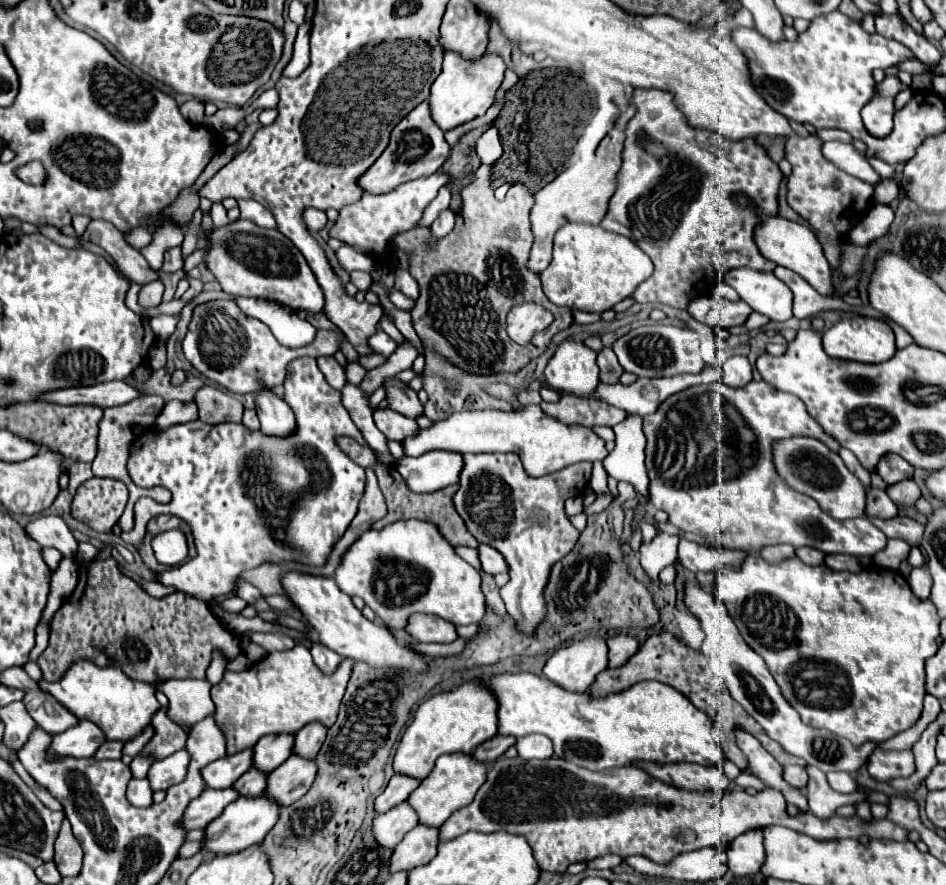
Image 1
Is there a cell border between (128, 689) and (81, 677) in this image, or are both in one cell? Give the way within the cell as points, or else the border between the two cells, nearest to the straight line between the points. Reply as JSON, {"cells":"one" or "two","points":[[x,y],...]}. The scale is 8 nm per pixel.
{"cells":"one","points":[[116,693],[95,672]]}

